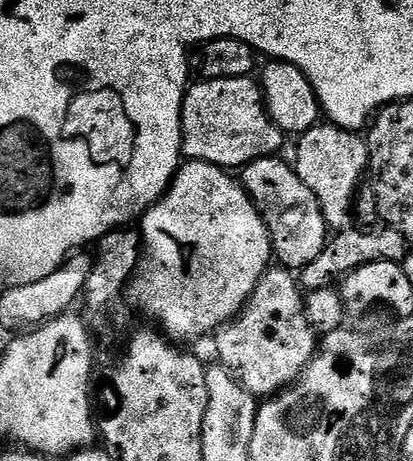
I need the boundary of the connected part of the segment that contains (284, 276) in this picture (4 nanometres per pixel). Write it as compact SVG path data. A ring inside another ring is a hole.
M283 267L269 268L251 300L245 305L243 313L219 330L214 340L216 340L216 353L220 356L219 364L227 369L239 381L241 387L253 397L267 399L295 385L318 352L318 333L308 321L306 297L297 274Z

